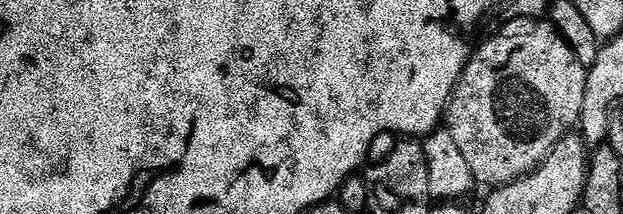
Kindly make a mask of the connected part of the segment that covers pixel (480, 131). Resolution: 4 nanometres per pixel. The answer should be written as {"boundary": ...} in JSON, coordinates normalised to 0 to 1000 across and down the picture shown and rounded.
{"boundary":[[[831,89],[807,107],[803,131],[790,182],[761,224],[714,523],[721,640],[740,696],[740,734],[746,734],[764,860],[777,855],[782,883],[830,846],[875,752],[883,706],[928,579],[942,374],[942,318],[926,285],[926,248],[920,248],[889,107],[878,89]]]}

